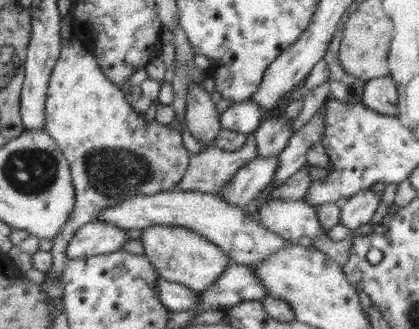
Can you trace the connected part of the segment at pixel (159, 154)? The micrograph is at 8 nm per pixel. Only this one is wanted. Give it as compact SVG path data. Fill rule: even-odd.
M77 38L66 40L63 43L61 54L54 64L48 82L44 130L49 133L49 137L56 140L63 156L68 160L76 201L68 221L52 240L50 279L60 282L61 273L69 261L66 257L66 250L71 237L77 228L81 228L81 225L95 220L101 209L113 206L129 197L174 190L185 174L191 154L183 146L182 134L175 128L169 128L168 125L158 124L155 119L146 122L144 114L145 112L136 112L129 106L121 87L113 84L103 74L97 59L87 46Z

